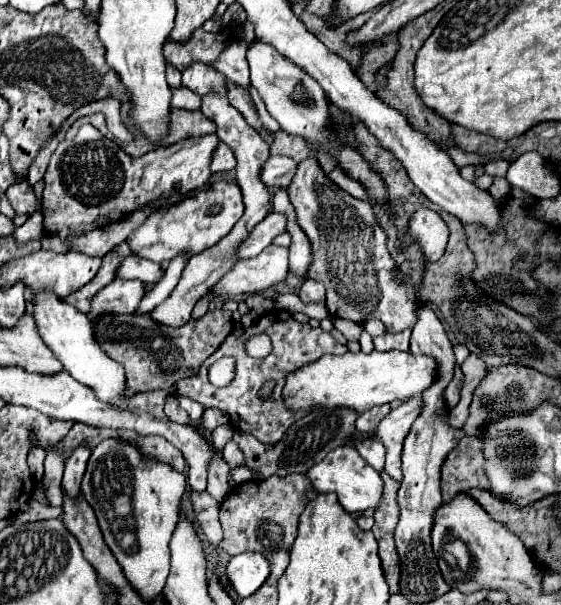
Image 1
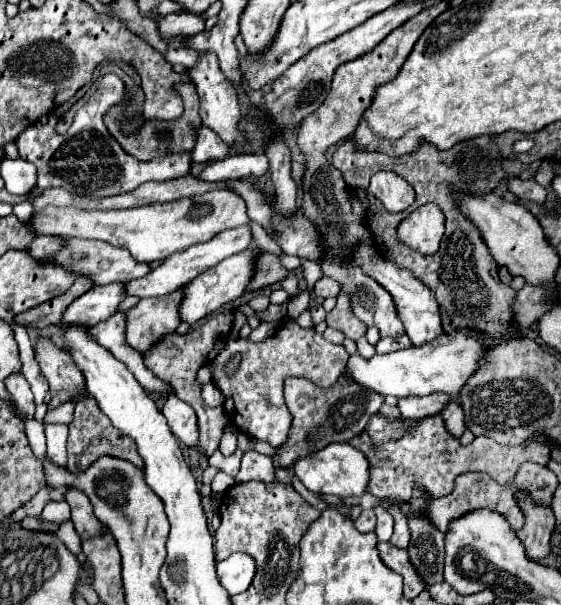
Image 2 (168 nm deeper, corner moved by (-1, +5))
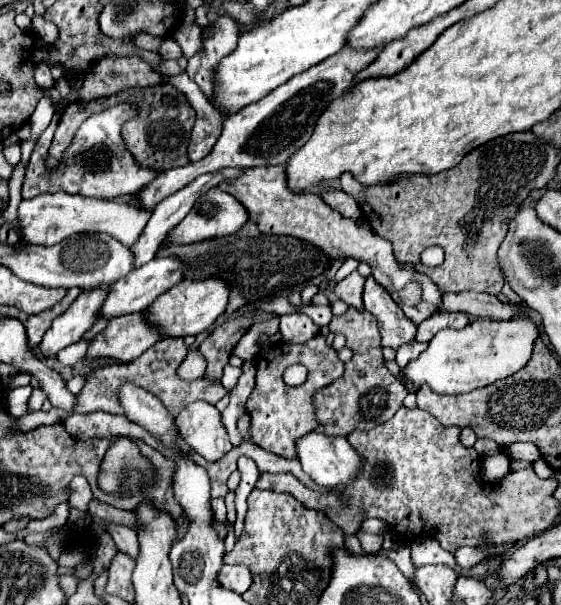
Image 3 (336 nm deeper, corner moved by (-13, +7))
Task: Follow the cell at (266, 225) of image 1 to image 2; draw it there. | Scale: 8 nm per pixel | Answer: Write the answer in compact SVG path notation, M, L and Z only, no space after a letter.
M242 225L242 227L236 227L236 229L226 229L224 233L218 233L216 237L212 237L212 239L206 241L206 243L192 245L190 249L180 251L180 253L174 253L172 257L164 259L160 267L152 269L152 271L148 273L148 277L140 277L140 279L136 279L136 281L126 283L126 293L128 293L128 295L138 295L138 297L162 297L162 295L168 295L168 293L176 291L180 285L186 285L186 283L190 283L194 277L198 277L200 273L204 273L204 269L216 267L216 265L218 265L220 261L224 261L226 257L232 257L232 255L248 249L250 243L252 243L250 225Z

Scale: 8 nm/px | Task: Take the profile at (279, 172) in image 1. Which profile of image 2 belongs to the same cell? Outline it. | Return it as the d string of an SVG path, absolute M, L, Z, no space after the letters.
M234 153L224 161L210 163L202 173L200 179L204 181L226 181L226 179L246 179L246 177L262 177L270 169L270 161L264 153L260 155L242 155Z

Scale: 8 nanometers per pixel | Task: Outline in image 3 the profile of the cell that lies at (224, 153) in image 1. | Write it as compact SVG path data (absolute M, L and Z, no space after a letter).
M186 73L168 77L168 83L174 89L178 89L180 93L184 93L188 97L190 105L196 109L198 119L196 119L192 135L190 135L188 157L190 157L190 161L200 161L204 155L208 155L208 151L218 141L218 137L222 133L222 117L212 107L212 103L206 99L202 89Z

